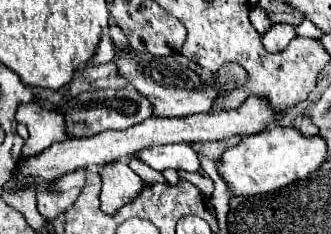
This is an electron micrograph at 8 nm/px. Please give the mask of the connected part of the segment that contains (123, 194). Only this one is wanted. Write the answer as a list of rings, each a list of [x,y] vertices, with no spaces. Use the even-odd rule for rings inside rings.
[[[116,160],[112,164],[102,166],[102,210],[106,214],[114,214],[118,208],[128,204],[144,186],[146,182],[130,170],[130,166],[124,160]]]

